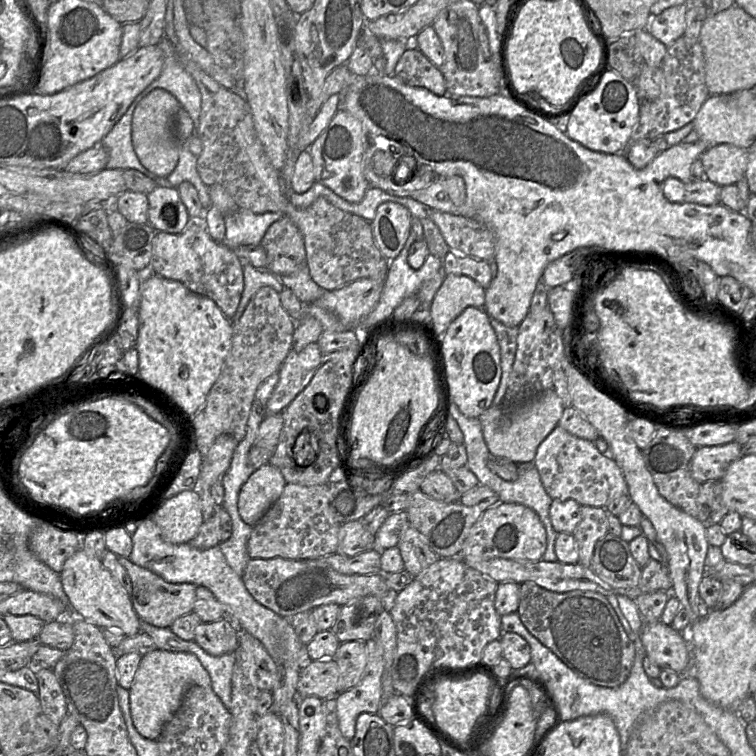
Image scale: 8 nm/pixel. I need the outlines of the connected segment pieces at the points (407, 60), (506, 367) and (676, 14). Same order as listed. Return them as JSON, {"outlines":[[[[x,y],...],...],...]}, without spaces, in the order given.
{"outlines":[[[[411,43],[396,64],[393,75],[404,84],[425,88],[437,96],[447,94],[447,87],[440,68],[436,67]]],[[[490,318],[490,323],[496,333],[501,358],[501,378],[492,405],[500,405],[504,402],[504,396],[509,386],[509,378],[517,349],[518,327],[506,326],[493,318]]],[[[688,2],[665,9],[661,14],[652,16],[647,30],[665,46],[672,45],[684,35]]]]}

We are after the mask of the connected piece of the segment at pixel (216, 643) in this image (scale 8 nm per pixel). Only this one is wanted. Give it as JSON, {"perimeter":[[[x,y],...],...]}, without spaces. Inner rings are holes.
{"perimeter":[[[227,619],[201,623],[195,629],[194,641],[214,656],[234,653],[239,644],[239,633]]]}

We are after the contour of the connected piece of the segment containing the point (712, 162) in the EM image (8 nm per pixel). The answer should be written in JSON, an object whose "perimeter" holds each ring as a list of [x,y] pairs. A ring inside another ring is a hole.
{"perimeter":[[[731,144],[709,146],[699,160],[704,177],[720,187],[736,184],[745,178],[748,164],[748,149]]]}

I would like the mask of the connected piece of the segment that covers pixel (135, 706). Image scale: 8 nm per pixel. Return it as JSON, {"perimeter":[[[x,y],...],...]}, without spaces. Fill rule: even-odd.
{"perimeter":[[[157,648],[143,655],[129,689],[130,713],[139,734],[147,739],[157,739],[180,707],[186,692],[195,685],[211,687],[211,679],[194,654]]]}

